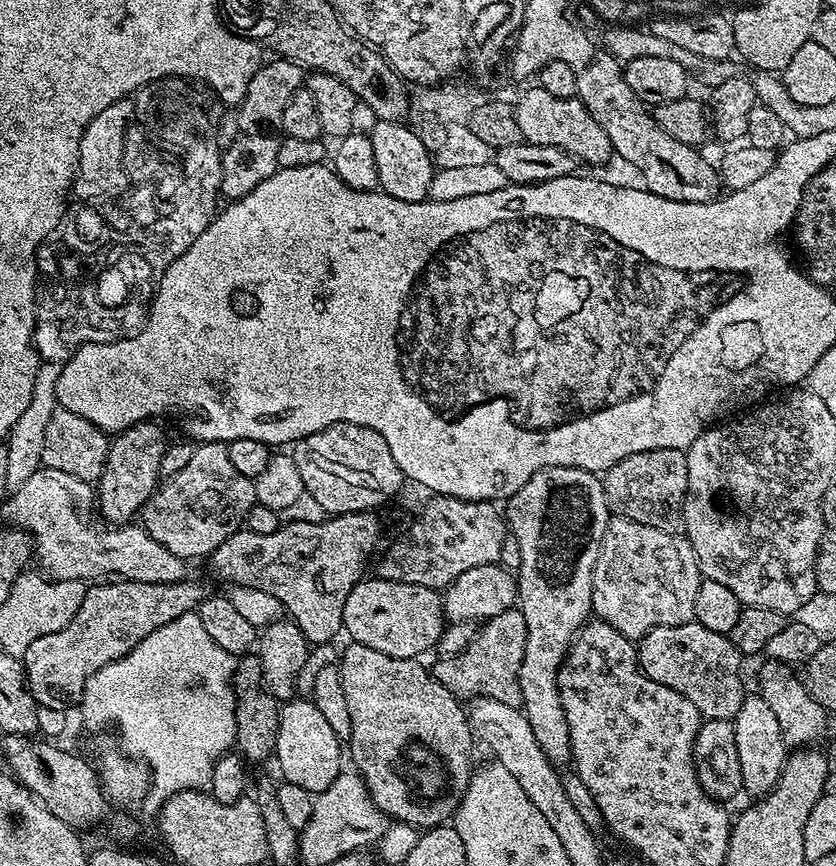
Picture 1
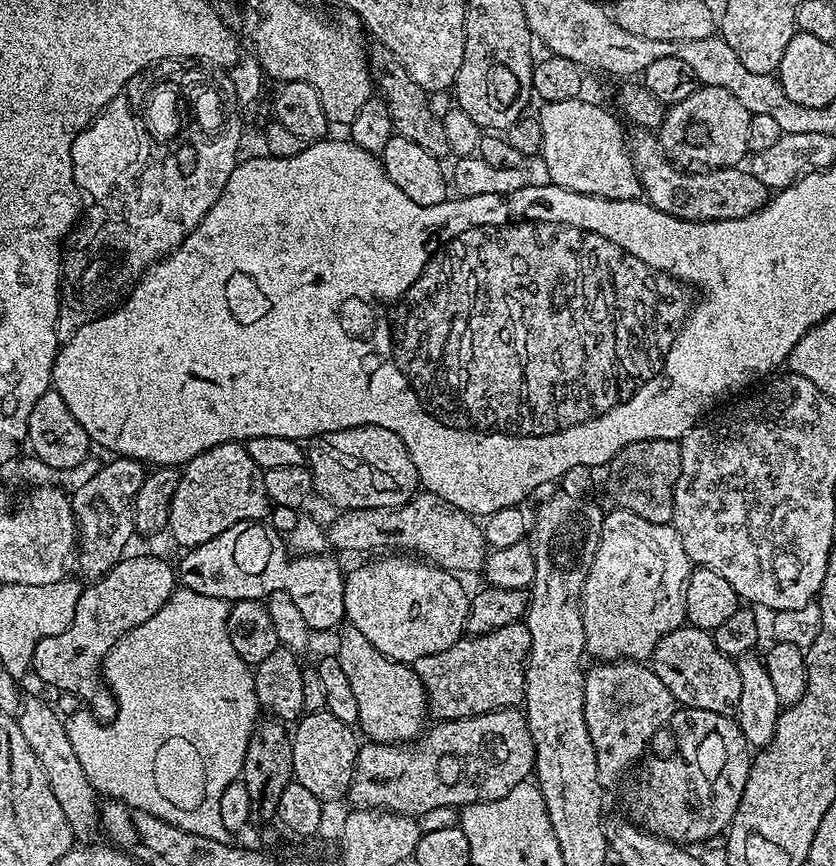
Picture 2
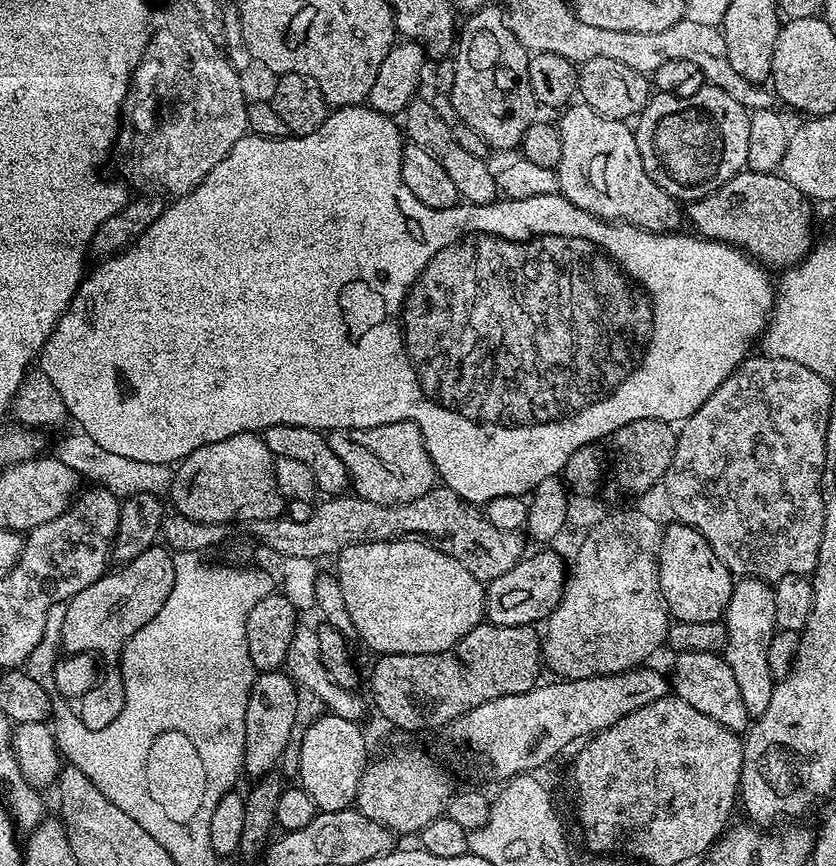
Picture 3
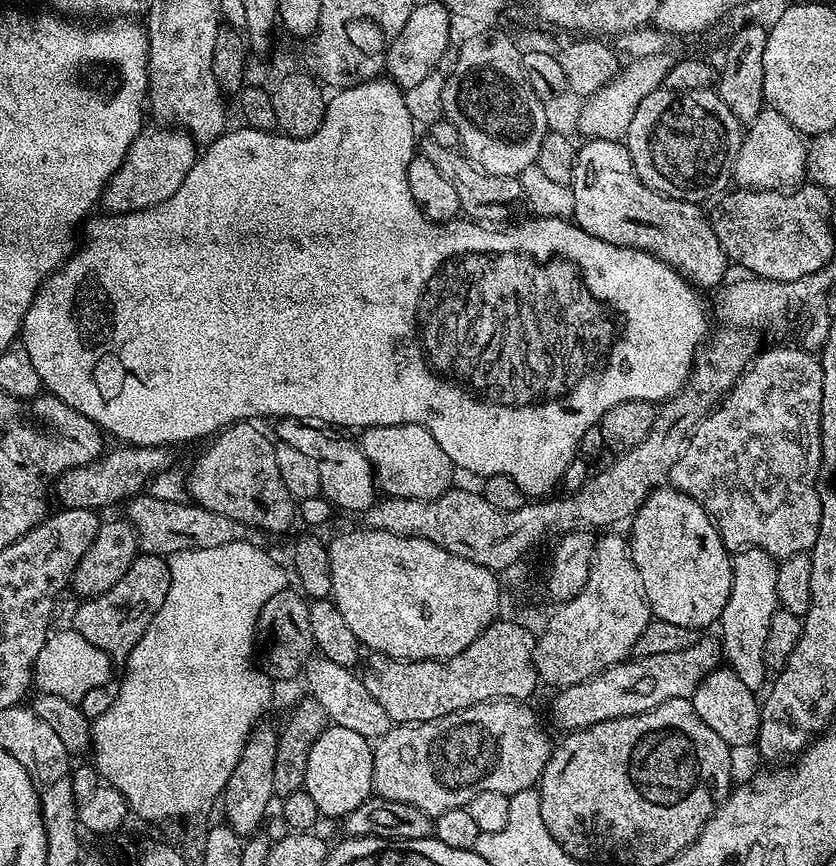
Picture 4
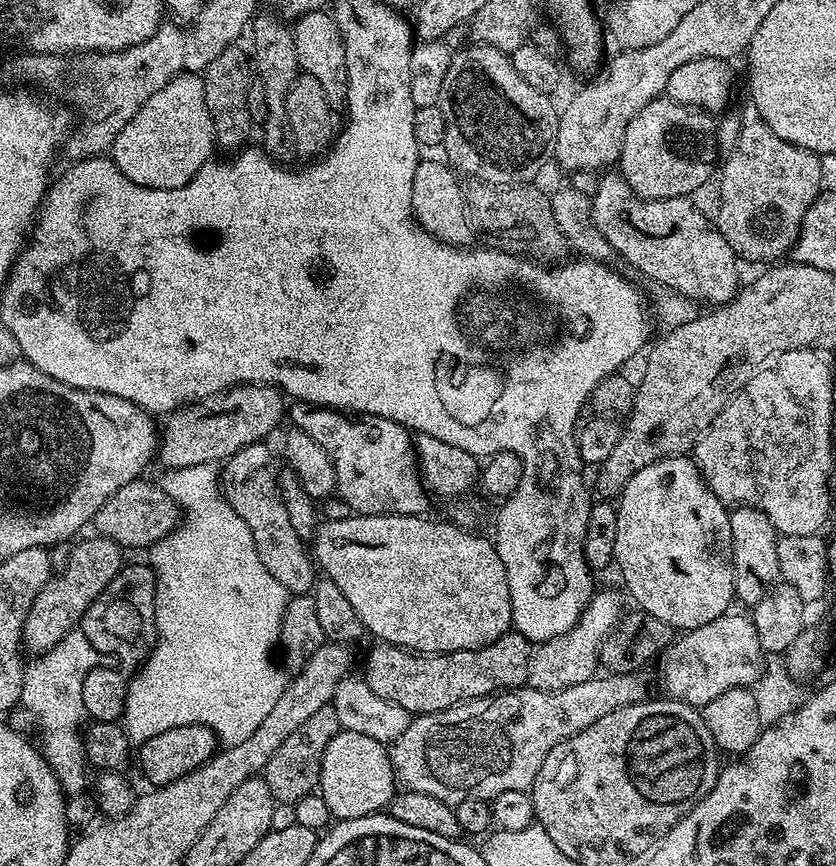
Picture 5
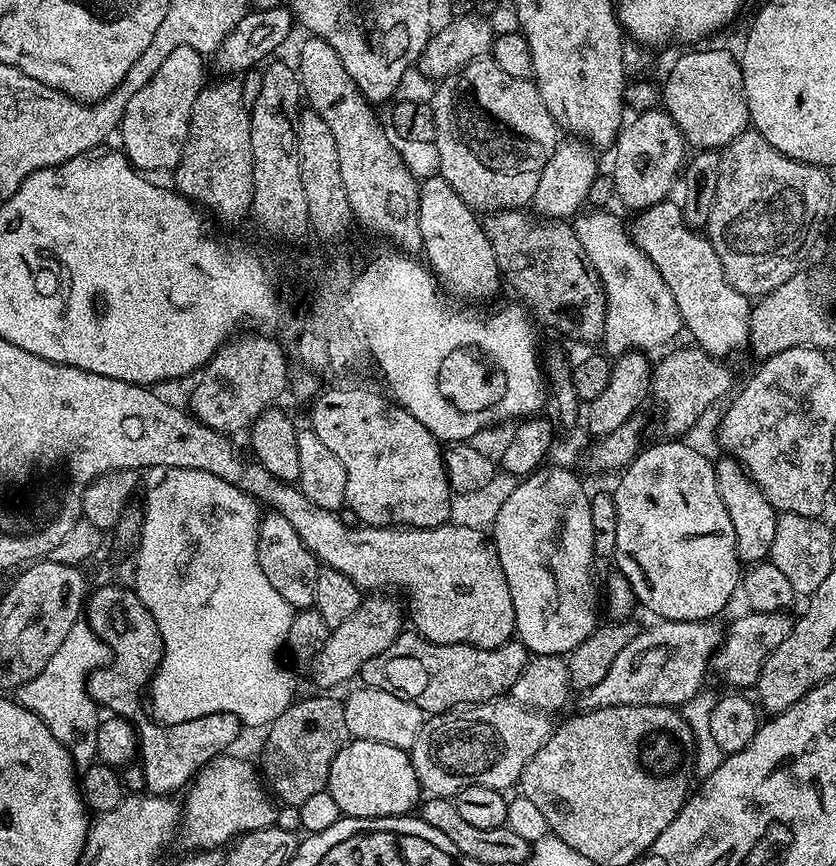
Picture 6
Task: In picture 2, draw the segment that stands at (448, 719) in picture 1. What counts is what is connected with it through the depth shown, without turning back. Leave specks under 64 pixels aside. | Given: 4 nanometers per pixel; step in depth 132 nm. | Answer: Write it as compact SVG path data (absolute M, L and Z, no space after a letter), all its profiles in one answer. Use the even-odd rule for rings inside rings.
M353 624L339 629L334 655L342 666L346 679L358 701L359 731L377 744L411 742L425 731L424 719L429 719L428 695L418 678L415 667L386 658Z

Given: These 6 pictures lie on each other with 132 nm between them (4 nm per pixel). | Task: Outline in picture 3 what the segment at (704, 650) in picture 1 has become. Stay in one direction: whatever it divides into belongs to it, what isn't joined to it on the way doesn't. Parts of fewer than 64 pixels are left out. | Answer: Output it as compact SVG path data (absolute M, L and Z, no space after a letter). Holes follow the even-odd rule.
M682 652L675 659L676 665L672 668L671 688L675 696L682 702L694 706L694 710L706 714L706 718L714 718L714 722L726 726L734 733L743 733L749 727L750 717L746 710L746 702L742 702L742 693L738 690L738 681L734 679L734 670L730 670L723 655L715 652Z

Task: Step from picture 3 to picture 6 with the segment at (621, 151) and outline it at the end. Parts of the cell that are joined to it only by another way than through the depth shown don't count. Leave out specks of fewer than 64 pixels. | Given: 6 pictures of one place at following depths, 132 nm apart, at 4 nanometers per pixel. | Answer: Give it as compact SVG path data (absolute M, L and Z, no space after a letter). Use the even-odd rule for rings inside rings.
M671 199L664 200L643 209L640 216L633 224L630 224L632 241L640 247L650 258L650 262L662 274L666 286L670 286L670 294L674 294L674 302L680 311L680 318L685 329L692 331L695 347L704 352L711 353L717 358L726 358L730 352L736 352L739 348L749 345L748 323L752 317L752 304L749 297L743 296L726 278L722 270L722 262L714 250L714 246L708 241L703 231L692 228L684 220L684 209L679 203L672 204Z

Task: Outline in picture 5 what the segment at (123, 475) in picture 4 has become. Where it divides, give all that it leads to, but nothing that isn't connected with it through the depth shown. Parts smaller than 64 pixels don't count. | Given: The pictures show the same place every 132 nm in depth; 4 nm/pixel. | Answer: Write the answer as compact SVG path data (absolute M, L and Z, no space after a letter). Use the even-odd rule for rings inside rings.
M238 384L235 388L228 389L227 392L222 392L218 396L212 397L210 400L202 400L198 404L189 404L187 408L179 409L167 417L168 420L162 424L162 431L159 433L158 440L158 464L160 460L161 469L181 468L182 466L198 466L199 464L214 464L219 465L221 462L230 459L234 454L238 454L238 450L242 450L251 444L259 444L280 424L280 419L283 421L286 416L286 400L280 389L271 388L269 384Z

